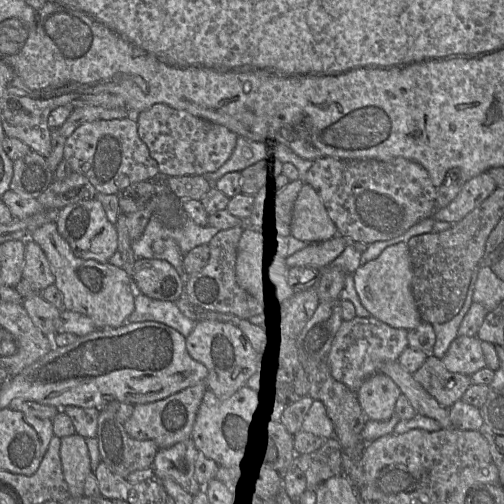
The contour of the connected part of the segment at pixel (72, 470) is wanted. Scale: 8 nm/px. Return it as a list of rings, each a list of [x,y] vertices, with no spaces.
[[[78,434],[61,438],[60,460],[70,497],[84,496],[85,479],[92,473],[85,438]]]

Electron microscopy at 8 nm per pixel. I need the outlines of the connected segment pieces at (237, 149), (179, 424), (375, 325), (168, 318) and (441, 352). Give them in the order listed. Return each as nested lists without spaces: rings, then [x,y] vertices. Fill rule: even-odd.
[[[238,136],[229,159],[215,172],[202,175],[204,179],[215,183],[223,175],[230,172],[241,172],[255,163],[267,159],[278,158],[287,164],[294,165],[299,172],[299,179],[306,183],[306,174],[314,161],[303,159],[286,145],[275,141],[253,141]]]
[[[201,381],[162,400],[134,405],[132,415],[123,423],[124,429],[135,440],[152,440],[159,449],[190,439],[199,406],[207,390],[205,381]]]
[[[355,316],[342,322],[327,355],[327,362],[333,378],[357,393],[367,378],[381,372],[385,363],[398,361],[407,346],[407,329],[394,328],[373,316]]]
[[[137,293],[134,303],[135,308],[127,319],[128,323],[159,322],[178,331],[185,338],[195,327],[196,321],[184,316],[174,302],[156,300]]]
[[[479,266],[475,267],[472,273],[471,282],[468,288],[467,296],[464,305],[460,312],[453,317],[450,321],[441,324],[433,324],[433,330],[436,335],[435,345],[432,351],[432,355],[441,359],[445,356],[449,346],[458,336],[458,330],[461,322],[468,312],[472,302],[472,296],[475,288],[475,283],[477,280],[477,273]]]

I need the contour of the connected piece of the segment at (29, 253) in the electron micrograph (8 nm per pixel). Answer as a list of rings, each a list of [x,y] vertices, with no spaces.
[[[32,240],[25,242],[22,278],[29,282],[33,293],[40,293],[55,283],[55,277],[44,251]]]

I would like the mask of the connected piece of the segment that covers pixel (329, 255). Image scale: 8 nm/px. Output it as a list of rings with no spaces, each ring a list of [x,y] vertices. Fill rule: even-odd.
[[[337,234],[321,242],[309,243],[305,248],[287,257],[288,267],[312,266],[323,269],[338,258],[348,245],[349,240]]]

